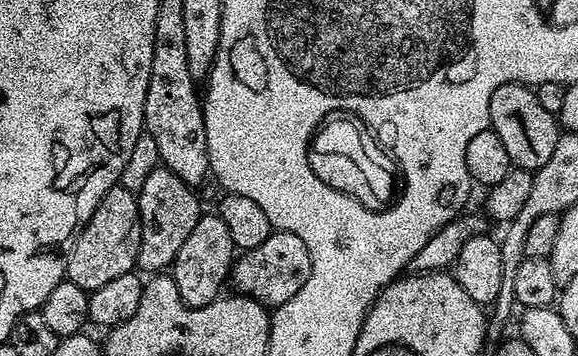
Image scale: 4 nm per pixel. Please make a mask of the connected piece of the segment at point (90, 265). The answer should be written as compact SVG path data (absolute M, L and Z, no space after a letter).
M116 186L97 202L93 218L79 231L71 255L67 257L66 279L88 290L105 286L105 282L121 278L121 274L136 271L137 250L141 250L139 198L136 193Z

